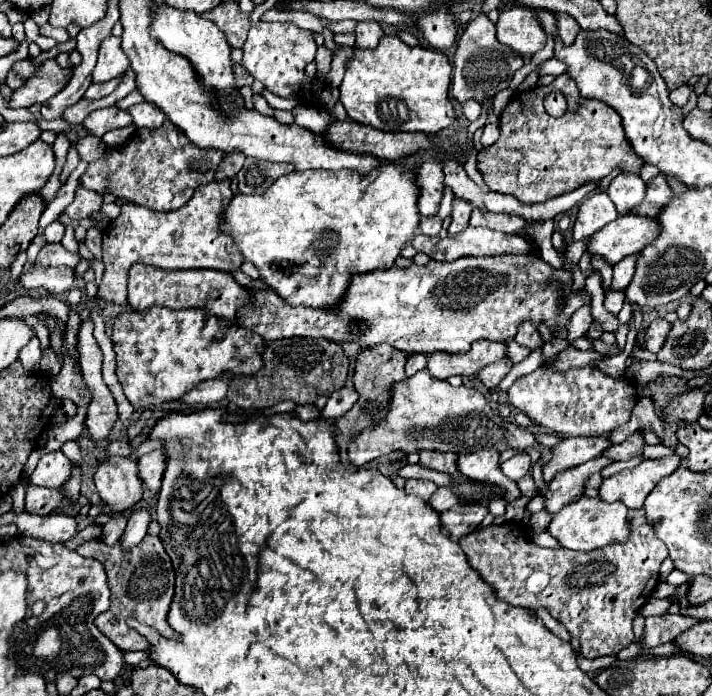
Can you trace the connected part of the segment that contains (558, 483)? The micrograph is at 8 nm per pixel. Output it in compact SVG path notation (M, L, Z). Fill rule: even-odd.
M595 457L583 465L577 465L575 469L559 473L559 477L555 477L555 481L549 485L547 493L543 495L545 511L555 515L561 507L569 505L571 501L577 501L583 495L583 485L585 485L587 477L593 473L599 473L607 465L611 465L611 461L607 461L607 457Z

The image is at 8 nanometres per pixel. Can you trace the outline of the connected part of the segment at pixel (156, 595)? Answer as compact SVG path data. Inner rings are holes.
M145 535L143 543L133 547L131 551L123 551L119 543L109 547L101 537L97 537L97 539L91 539L79 545L77 553L101 561L105 567L107 585L111 589L111 607L95 617L95 625L111 643L115 643L115 647L119 647L121 651L145 651L147 649L145 637L141 637L135 629L127 625L129 617L135 617L143 625L151 625L163 637L175 637L173 629L167 625L167 609L173 599L175 573L173 573L169 555L165 553L157 535Z

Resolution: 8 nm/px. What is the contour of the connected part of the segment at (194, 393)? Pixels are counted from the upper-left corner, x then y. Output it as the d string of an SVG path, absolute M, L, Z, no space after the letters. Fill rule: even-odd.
M221 377L219 381L203 381L195 389L191 389L189 393L185 393L181 397L181 401L187 403L187 405L209 405L209 403L217 403L217 401L221 401L225 397L229 379L231 377Z

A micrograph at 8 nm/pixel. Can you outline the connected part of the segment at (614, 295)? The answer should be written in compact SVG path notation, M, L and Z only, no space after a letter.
M609 288L605 294L604 306L614 315L617 315L622 309L624 302L624 293Z

